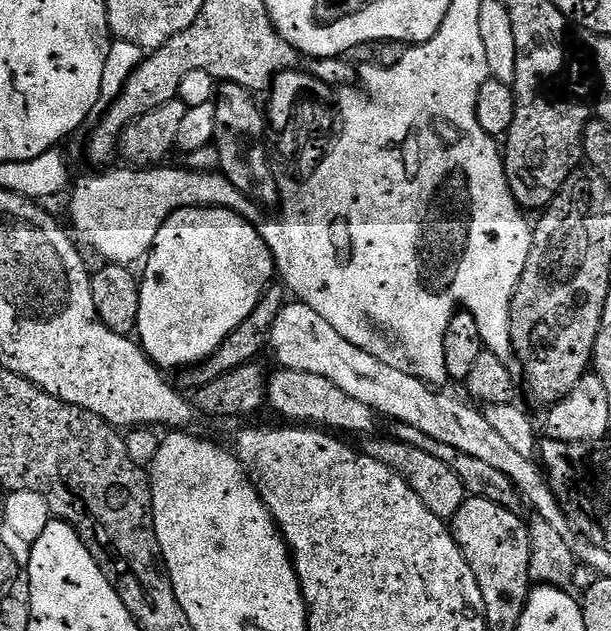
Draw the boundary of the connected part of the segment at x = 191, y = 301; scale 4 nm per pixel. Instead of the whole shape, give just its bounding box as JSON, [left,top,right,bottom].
[135,208,275,370]

